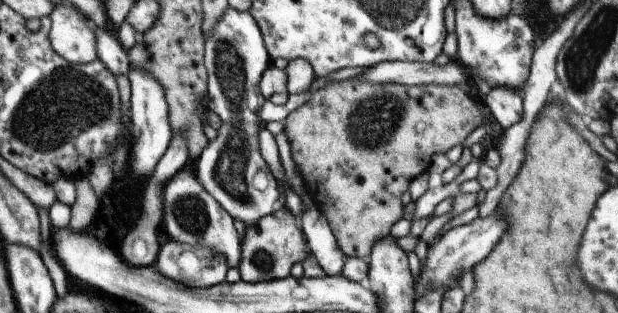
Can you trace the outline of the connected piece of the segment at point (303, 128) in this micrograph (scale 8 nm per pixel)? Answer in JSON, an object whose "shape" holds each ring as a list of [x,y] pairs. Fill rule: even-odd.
{"shape":[[[348,78],[343,80],[329,80],[323,87],[319,87],[309,95],[309,99],[301,106],[289,112],[282,123],[282,129],[289,140],[291,159],[299,175],[304,180],[307,188],[305,193],[312,197],[313,205],[321,210],[326,217],[329,229],[334,235],[338,248],[344,253],[345,258],[358,257],[367,260],[373,242],[380,237],[389,234],[389,228],[393,223],[402,218],[404,211],[401,204],[402,193],[408,190],[409,182],[417,177],[417,174],[427,172],[431,163],[433,153],[447,153],[451,148],[460,147],[463,139],[473,131],[477,126],[483,125],[483,119],[479,109],[475,106],[473,100],[456,85],[415,85],[415,87],[405,87],[405,85],[394,84],[374,84],[359,78]]]}

